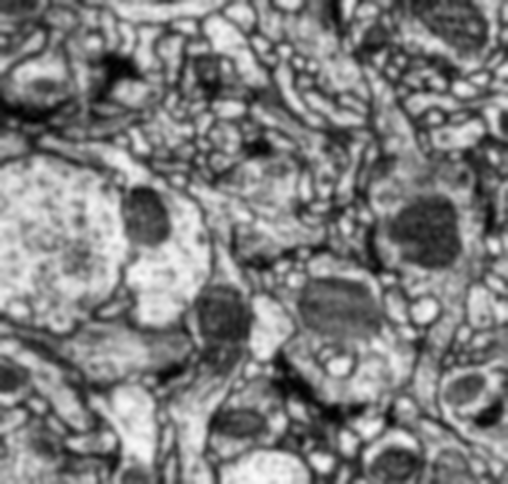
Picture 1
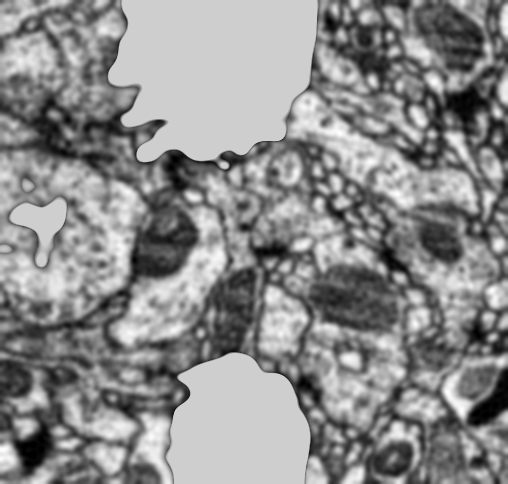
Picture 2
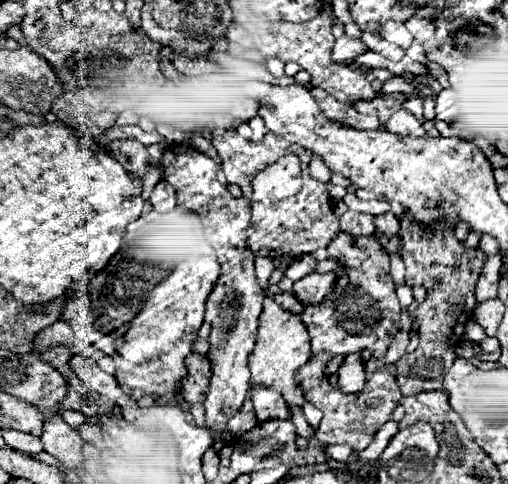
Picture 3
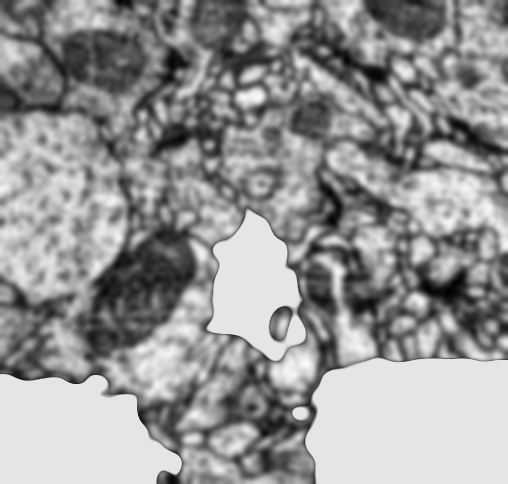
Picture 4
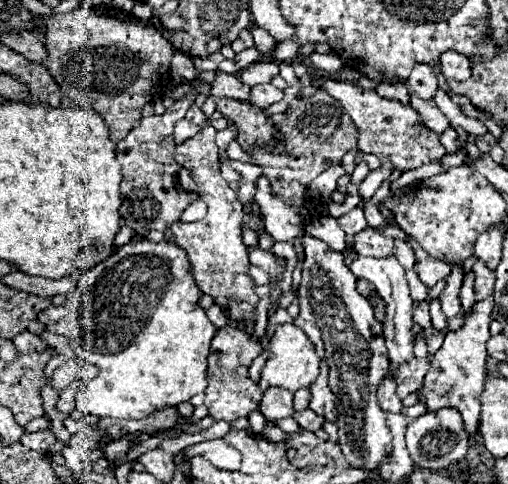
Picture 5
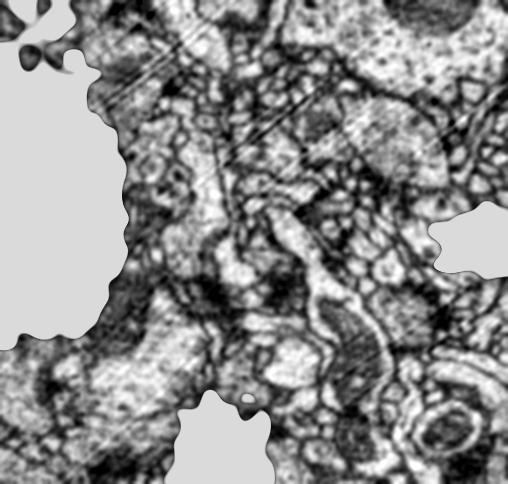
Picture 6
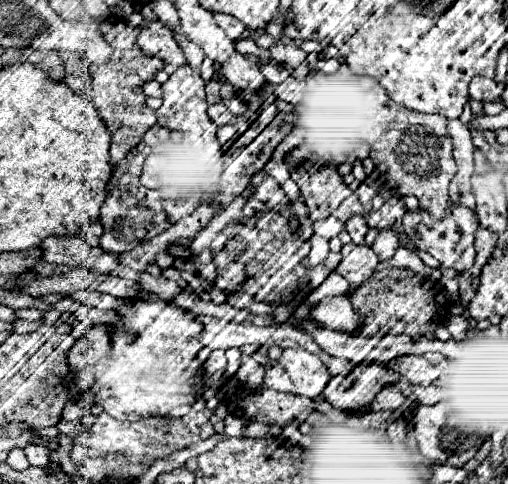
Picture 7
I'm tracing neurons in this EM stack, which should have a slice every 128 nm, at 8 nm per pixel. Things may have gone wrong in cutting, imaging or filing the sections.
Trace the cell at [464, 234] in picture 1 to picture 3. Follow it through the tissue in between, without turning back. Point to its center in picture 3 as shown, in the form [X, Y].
[450, 280]

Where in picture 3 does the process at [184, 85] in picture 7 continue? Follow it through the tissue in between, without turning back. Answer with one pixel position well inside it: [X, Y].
[234, 306]

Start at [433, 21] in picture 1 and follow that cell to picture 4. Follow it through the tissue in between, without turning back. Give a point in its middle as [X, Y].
[479, 99]

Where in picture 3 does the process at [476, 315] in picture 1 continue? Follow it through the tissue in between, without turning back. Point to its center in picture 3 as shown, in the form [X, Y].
[487, 288]

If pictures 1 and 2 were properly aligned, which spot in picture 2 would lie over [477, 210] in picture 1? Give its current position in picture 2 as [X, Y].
[483, 224]

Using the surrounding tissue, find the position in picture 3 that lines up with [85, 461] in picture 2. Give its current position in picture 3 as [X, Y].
[90, 459]

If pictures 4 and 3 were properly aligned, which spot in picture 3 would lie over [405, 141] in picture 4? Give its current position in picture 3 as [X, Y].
[408, 125]

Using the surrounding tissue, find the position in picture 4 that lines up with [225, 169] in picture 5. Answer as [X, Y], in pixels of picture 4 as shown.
[212, 168]

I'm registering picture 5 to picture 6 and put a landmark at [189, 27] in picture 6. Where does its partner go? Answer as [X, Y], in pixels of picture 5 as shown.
[184, 14]

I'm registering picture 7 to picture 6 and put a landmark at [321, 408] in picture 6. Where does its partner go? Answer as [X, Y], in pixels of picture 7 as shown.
[326, 412]

